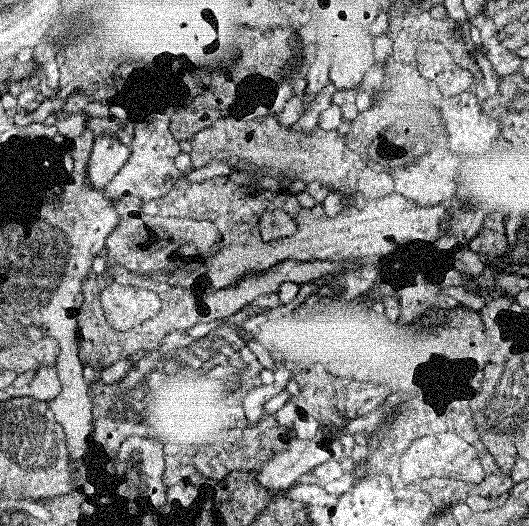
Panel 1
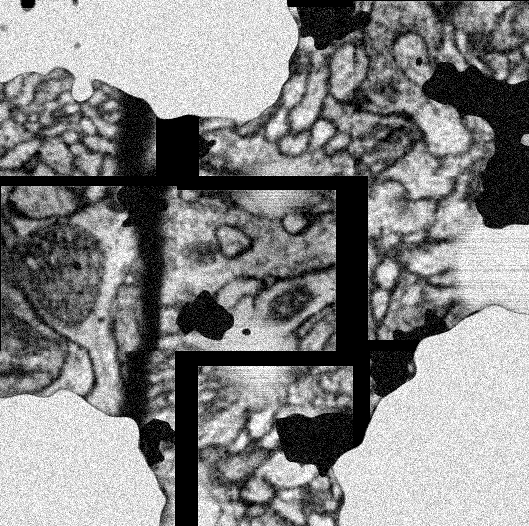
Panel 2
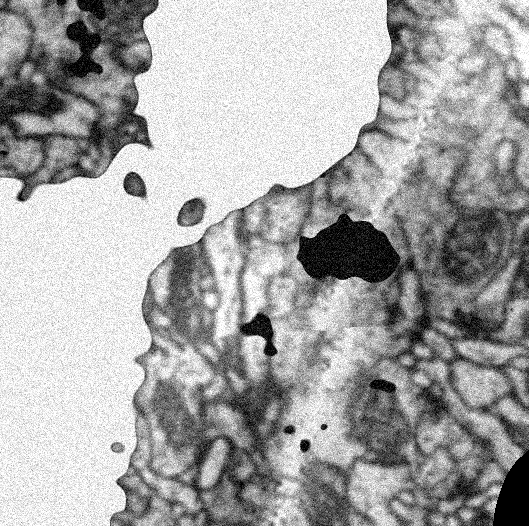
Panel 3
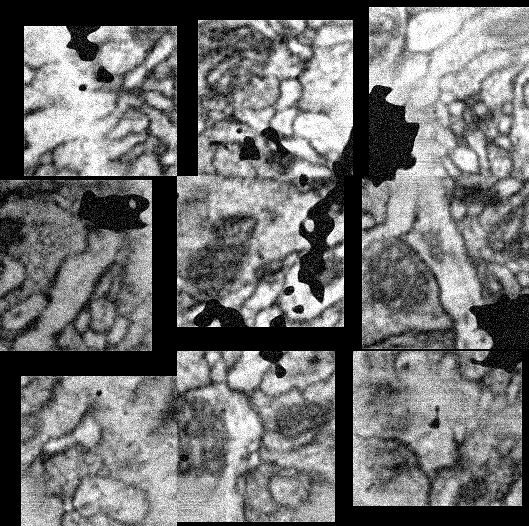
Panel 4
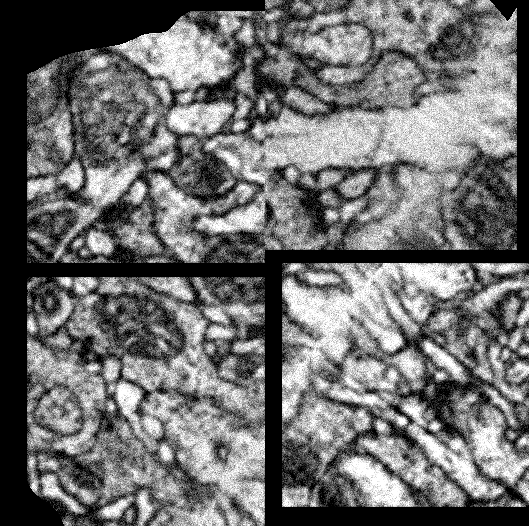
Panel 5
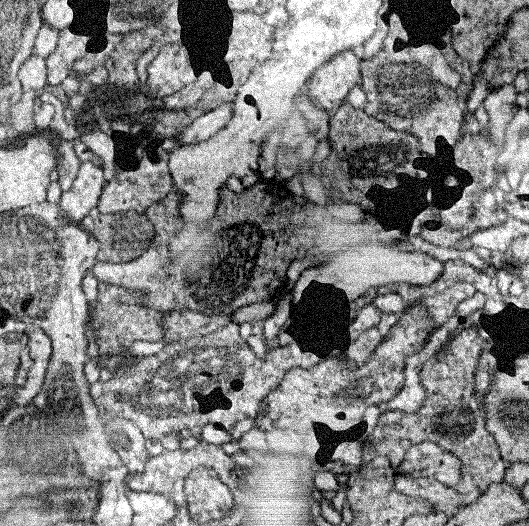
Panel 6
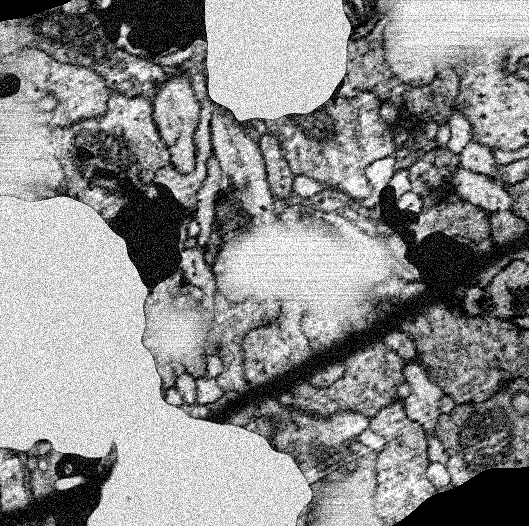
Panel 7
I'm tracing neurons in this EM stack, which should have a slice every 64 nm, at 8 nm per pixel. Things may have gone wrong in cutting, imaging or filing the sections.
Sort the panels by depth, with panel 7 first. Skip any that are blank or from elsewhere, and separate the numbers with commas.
7, 3, 1, 2, 4, 6, 5

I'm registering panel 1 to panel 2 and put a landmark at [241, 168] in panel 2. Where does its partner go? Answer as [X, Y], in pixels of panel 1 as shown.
[254, 161]

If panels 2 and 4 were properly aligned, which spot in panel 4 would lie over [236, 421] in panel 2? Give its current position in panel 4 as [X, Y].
[269, 89]

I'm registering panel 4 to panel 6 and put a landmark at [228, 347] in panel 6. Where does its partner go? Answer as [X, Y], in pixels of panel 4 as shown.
[253, 30]

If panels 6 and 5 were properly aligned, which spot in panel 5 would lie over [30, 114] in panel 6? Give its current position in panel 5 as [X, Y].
[238, 26]

